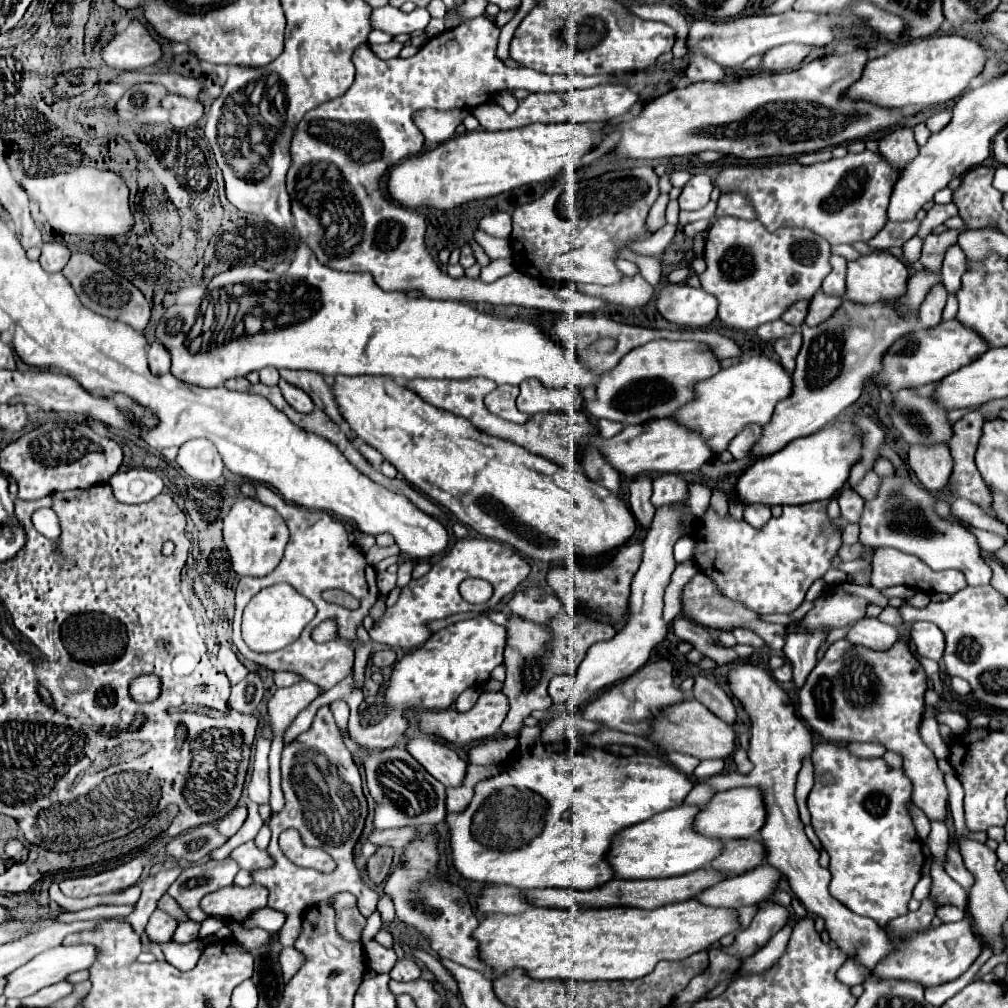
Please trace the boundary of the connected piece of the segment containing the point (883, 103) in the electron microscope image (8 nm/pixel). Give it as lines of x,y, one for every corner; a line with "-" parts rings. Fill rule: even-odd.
933,35
897,45
891,53
867,61
863,75
843,91
847,99
864,100
877,107
939,105
961,95
969,81
977,77
985,63
985,51
973,39
961,35

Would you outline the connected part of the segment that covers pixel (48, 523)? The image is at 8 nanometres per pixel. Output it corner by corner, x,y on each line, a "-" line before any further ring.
37,509
31,515
33,527
47,537
49,541
53,541
55,545
61,543
61,527
59,527
59,517
57,513
53,513
53,509

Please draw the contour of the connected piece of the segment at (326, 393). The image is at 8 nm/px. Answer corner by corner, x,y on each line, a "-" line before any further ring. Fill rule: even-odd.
281,369
279,373
281,373
281,377
283,377
287,383
303,389
303,391
313,399
315,407
321,409
327,417
331,417
333,423
337,423
337,425
345,423
345,419
343,419
343,415
341,415
341,411
339,411
339,405
337,405
337,401
335,401
335,395
333,395
333,391
331,391
331,385
325,383
325,379
323,379
319,373
289,371
289,369

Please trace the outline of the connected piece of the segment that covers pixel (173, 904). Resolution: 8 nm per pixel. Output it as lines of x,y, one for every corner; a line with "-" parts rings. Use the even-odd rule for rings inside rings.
165,893
165,895
159,899
157,909
161,909
161,911
169,913
169,915
171,915
171,917
175,917
179,923
183,923
183,921
187,921
187,919
189,919
189,917
187,917
187,913
179,907
179,903
177,903
173,897
169,897
169,893

